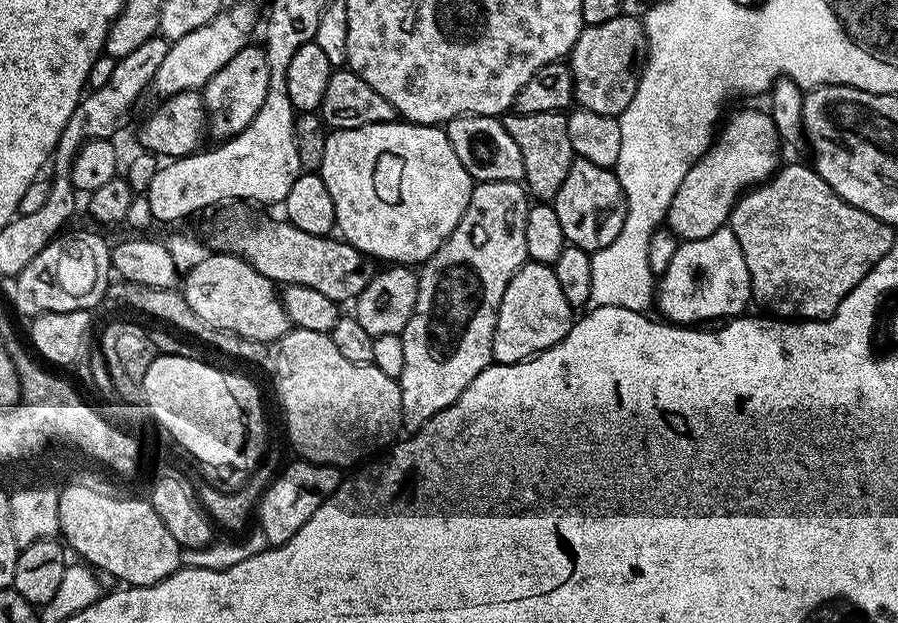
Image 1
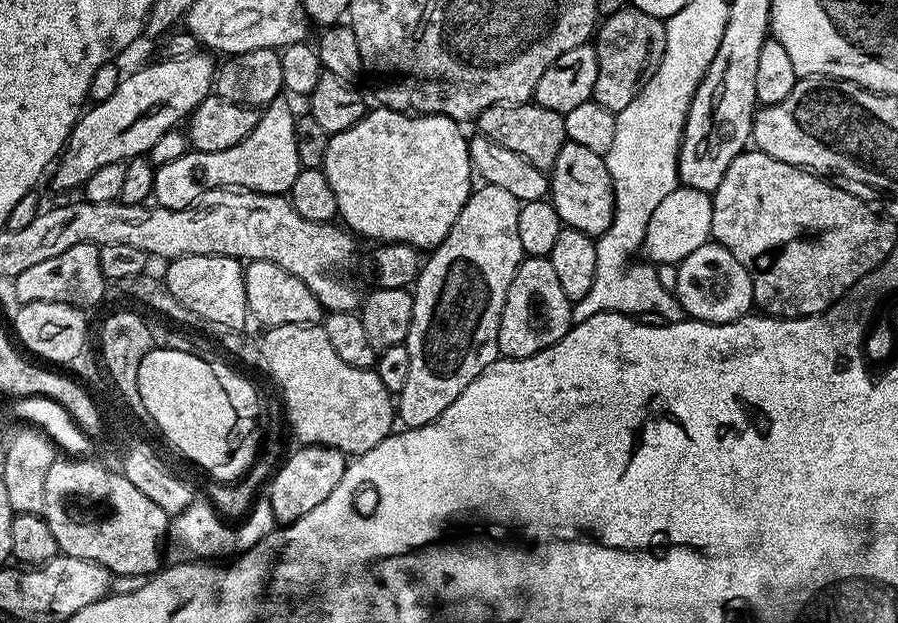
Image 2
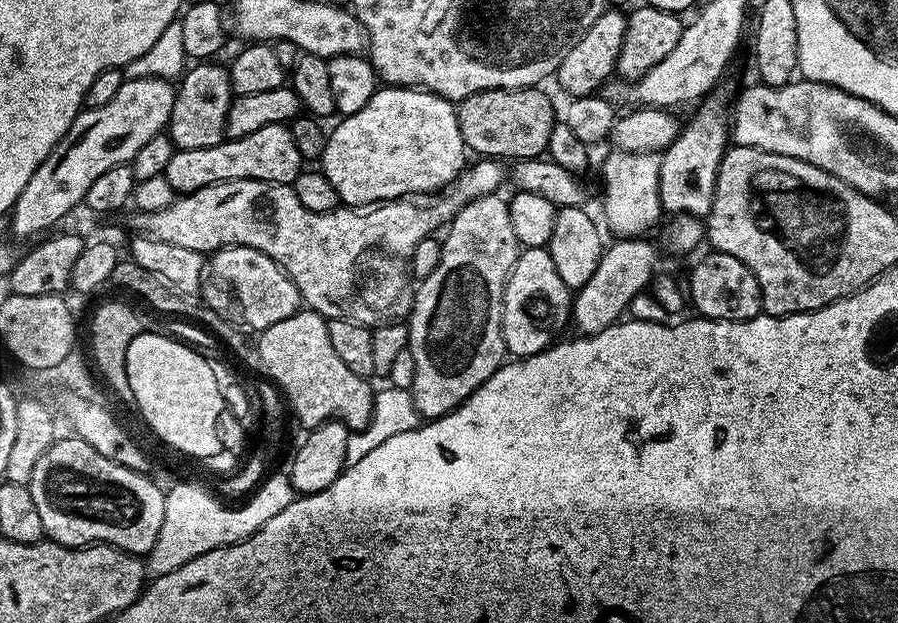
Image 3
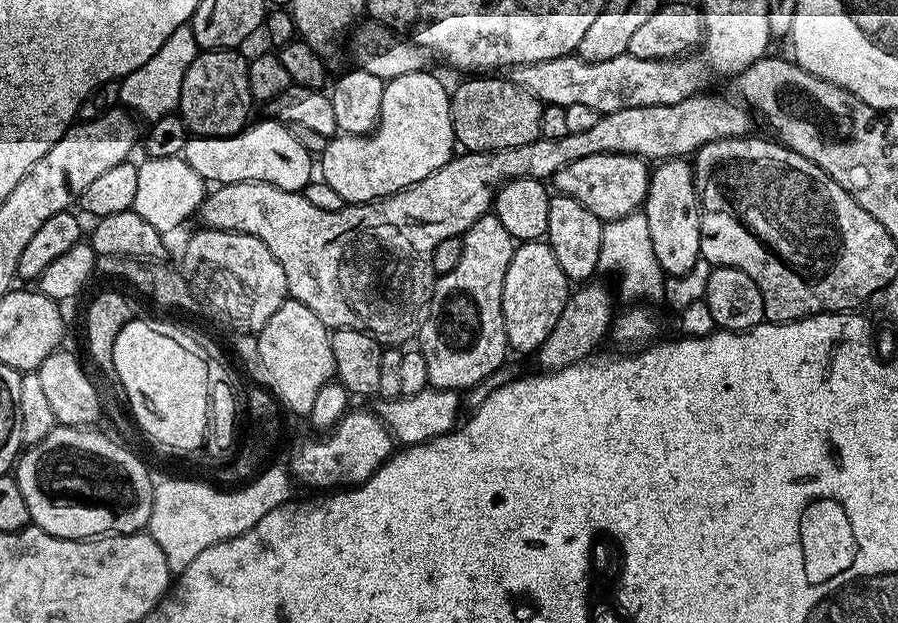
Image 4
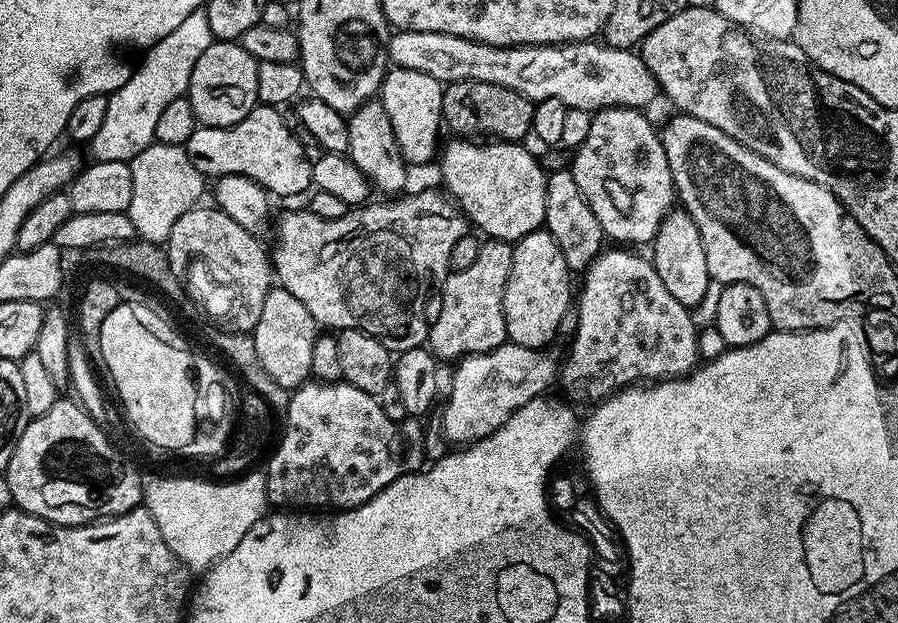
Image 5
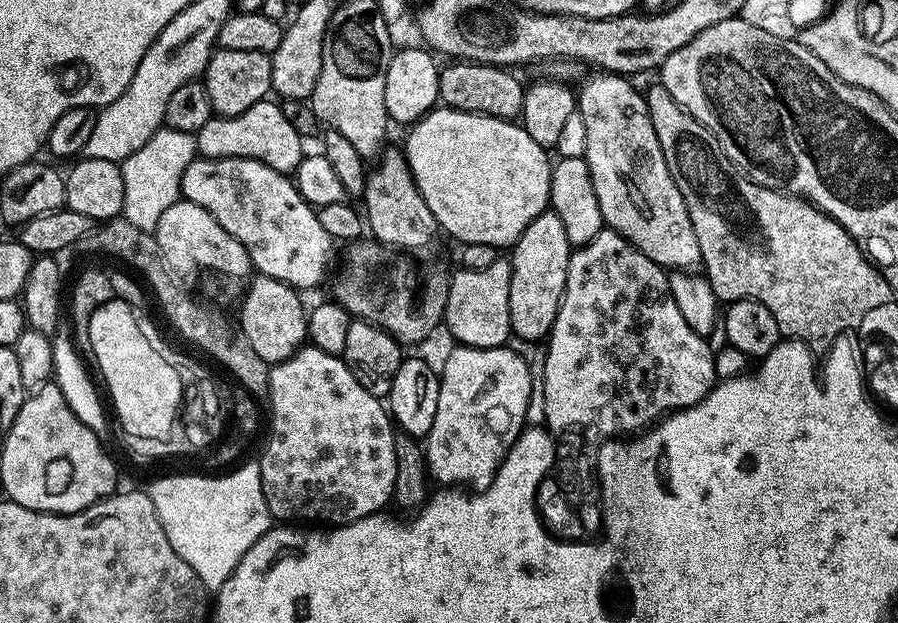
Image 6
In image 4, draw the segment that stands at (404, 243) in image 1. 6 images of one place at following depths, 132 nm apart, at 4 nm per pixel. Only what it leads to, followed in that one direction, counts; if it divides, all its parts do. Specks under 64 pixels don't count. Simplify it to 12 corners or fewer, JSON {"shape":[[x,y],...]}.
{"shape":[[387,81],[376,129],[337,134],[319,175],[369,204],[452,159],[450,92]]}

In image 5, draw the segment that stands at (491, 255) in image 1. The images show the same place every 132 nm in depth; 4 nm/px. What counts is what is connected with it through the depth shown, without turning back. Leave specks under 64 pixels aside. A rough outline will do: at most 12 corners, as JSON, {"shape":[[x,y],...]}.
{"shape":[[485,239],[449,271],[427,347],[441,361],[508,340],[513,245]]}

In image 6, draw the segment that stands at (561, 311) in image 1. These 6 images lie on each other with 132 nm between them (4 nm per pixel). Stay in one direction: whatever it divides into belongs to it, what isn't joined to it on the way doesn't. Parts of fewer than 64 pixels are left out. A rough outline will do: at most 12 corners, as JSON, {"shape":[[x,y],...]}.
{"shape":[[538,214],[510,252],[510,326],[543,341],[574,249]]}

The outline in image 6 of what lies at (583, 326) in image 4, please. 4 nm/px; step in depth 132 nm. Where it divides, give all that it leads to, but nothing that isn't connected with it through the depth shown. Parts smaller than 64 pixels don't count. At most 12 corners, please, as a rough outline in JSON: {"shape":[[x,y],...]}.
{"shape":[[453,347],[423,441],[440,486],[490,486],[524,431],[532,372]]}

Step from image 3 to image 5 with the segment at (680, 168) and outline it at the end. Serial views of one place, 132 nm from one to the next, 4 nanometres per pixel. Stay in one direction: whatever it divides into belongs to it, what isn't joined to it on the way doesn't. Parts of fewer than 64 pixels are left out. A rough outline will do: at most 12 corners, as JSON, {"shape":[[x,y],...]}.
{"shape":[[683,207],[664,215],[650,259],[691,310],[709,282],[706,250]]}

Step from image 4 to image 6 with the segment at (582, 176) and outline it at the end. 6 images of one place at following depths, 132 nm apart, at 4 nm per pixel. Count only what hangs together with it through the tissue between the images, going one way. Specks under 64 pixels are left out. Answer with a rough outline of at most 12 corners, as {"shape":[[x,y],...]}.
{"shape":[[578,88],[607,227],[665,270],[701,267],[645,93]]}

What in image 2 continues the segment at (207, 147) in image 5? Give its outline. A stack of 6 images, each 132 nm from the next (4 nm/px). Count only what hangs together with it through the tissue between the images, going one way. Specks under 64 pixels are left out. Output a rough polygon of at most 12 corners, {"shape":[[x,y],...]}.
{"shape":[[271,100],[238,146],[156,168],[151,199],[182,210],[215,188],[289,192],[296,116]]}

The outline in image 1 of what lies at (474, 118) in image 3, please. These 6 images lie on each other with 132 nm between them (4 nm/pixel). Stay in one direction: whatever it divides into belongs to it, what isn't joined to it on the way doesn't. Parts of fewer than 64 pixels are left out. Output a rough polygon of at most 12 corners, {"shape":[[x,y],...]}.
{"shape":[[564,112],[503,117],[523,183],[555,201],[574,159]]}

